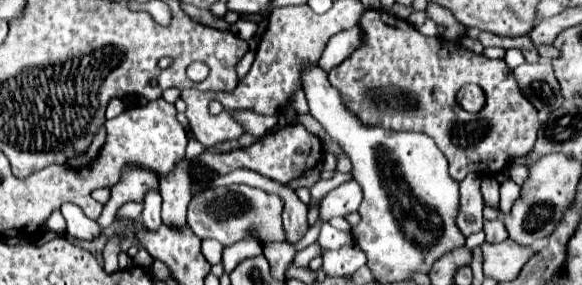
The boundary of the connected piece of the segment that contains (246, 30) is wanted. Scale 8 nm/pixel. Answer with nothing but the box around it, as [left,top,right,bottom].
[231,19,257,41]

